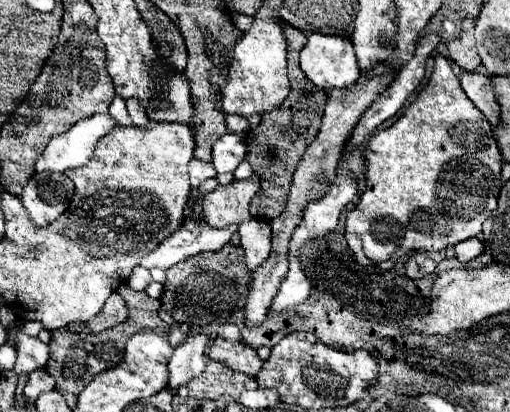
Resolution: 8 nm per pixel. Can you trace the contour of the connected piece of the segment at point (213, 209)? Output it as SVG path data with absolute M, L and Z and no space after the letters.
M251 175L245 181L231 181L207 193L203 199L205 221L215 229L225 229L251 219L249 203L257 193L257 185L257 175Z

